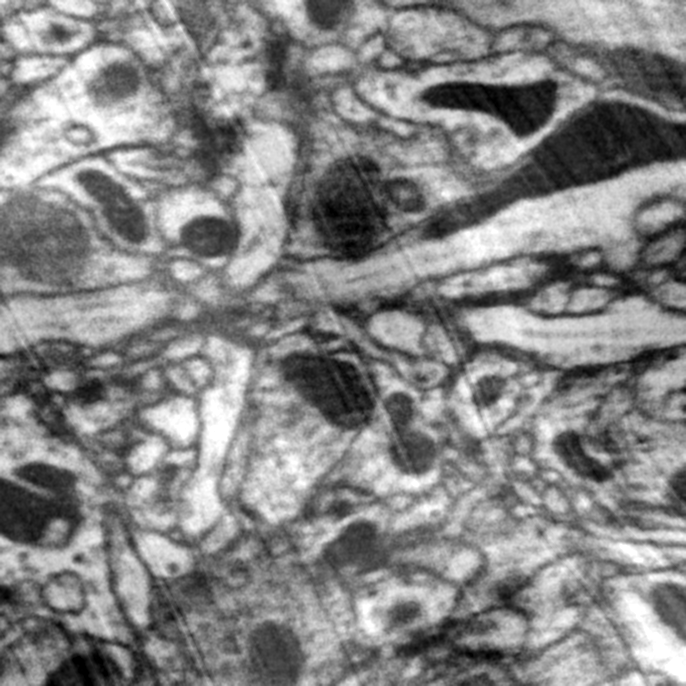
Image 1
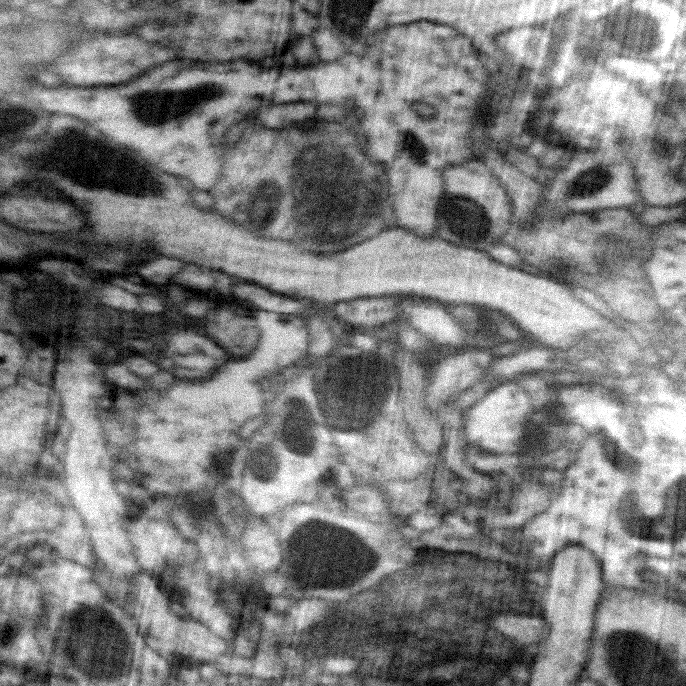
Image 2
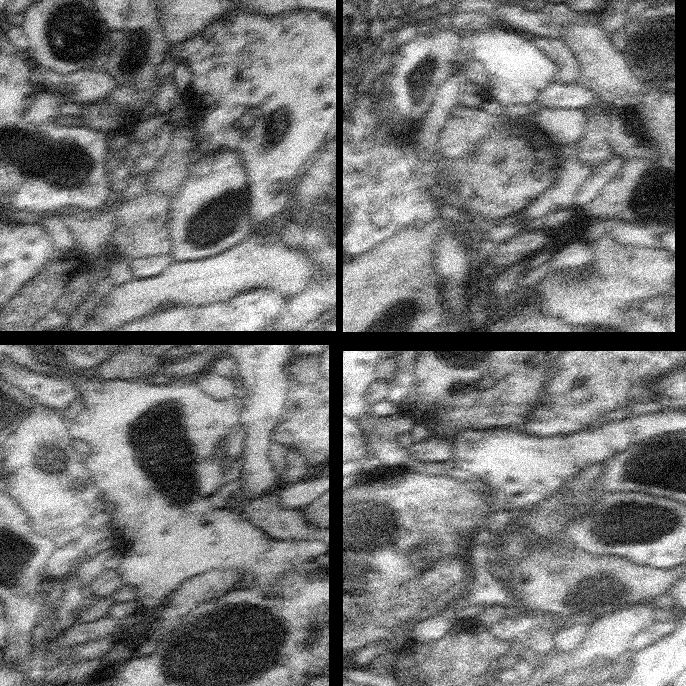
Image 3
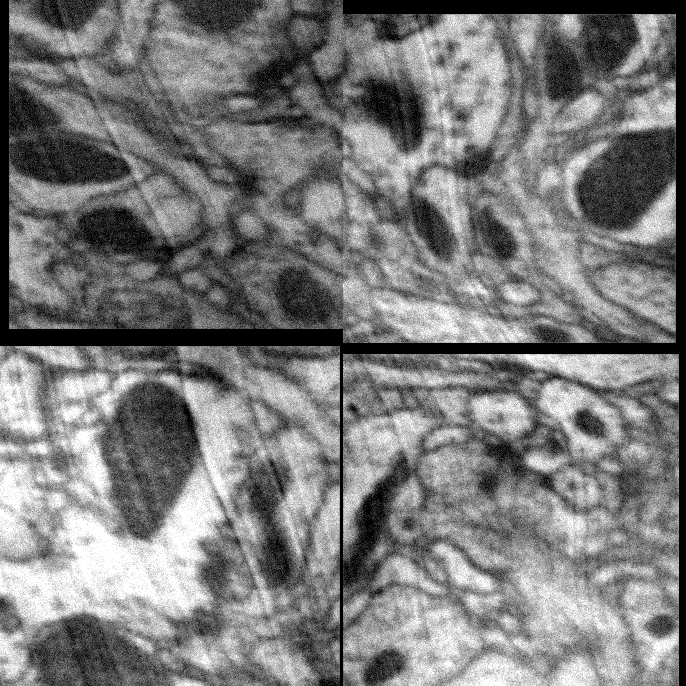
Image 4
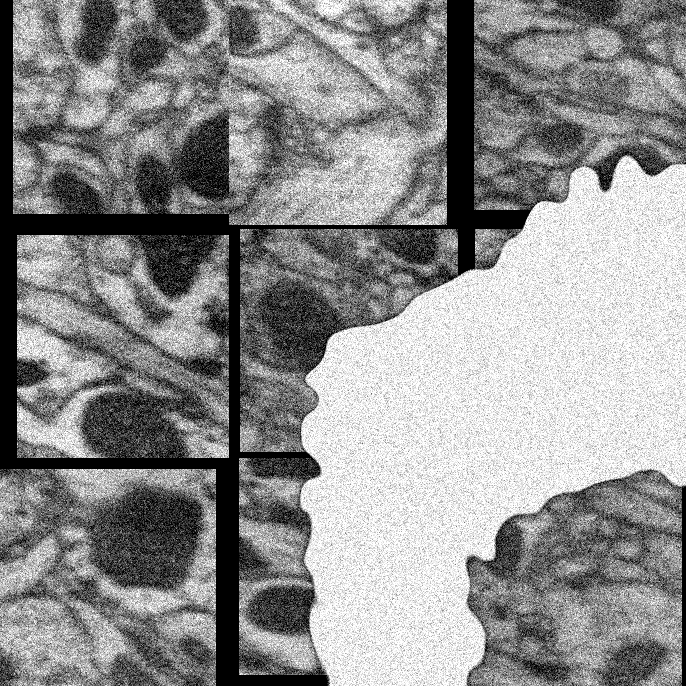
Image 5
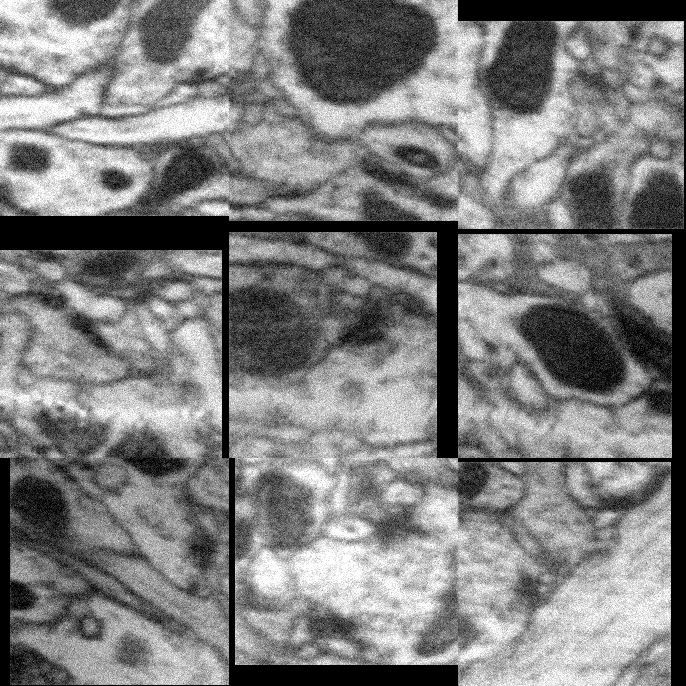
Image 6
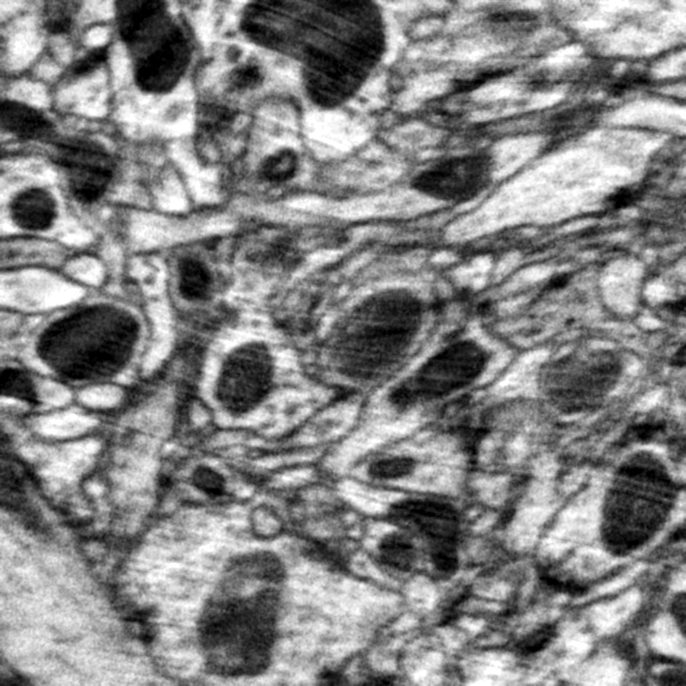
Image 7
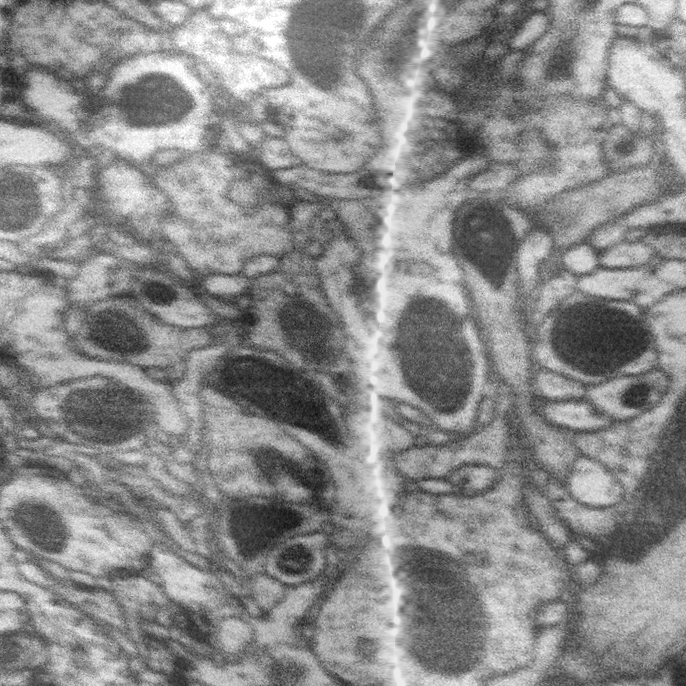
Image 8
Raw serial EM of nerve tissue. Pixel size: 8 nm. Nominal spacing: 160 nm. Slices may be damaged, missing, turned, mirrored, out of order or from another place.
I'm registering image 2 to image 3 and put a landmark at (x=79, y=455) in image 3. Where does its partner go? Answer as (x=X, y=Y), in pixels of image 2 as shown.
(x=263, y=439)

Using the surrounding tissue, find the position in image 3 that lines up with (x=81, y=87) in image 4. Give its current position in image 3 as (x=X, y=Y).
(x=600, y=441)

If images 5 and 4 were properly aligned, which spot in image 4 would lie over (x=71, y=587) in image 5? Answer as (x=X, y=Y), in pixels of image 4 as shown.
(x=331, y=112)

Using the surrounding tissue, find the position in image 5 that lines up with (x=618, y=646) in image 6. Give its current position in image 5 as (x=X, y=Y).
(x=380, y=205)

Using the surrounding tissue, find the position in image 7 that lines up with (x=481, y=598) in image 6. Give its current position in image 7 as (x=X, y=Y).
(x=202, y=606)

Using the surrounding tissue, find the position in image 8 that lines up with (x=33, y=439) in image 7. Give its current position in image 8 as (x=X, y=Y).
(x=644, y=434)

